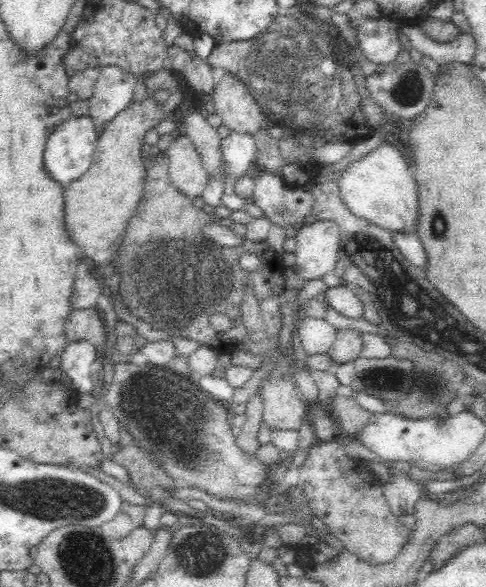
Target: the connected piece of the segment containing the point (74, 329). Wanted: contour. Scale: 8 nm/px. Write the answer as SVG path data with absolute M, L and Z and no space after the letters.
M97 308L78 309L68 318L65 334L69 342L86 341L92 345L97 355L105 351L107 343L106 327Z

